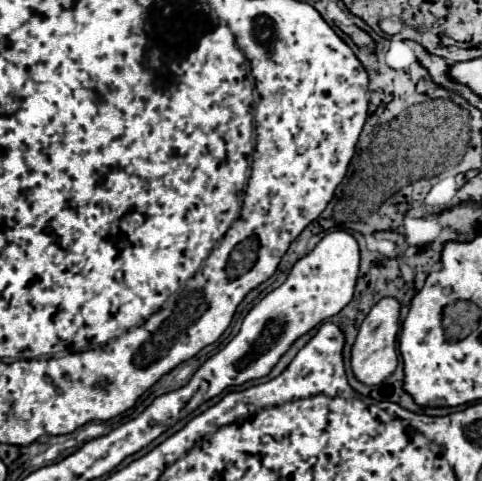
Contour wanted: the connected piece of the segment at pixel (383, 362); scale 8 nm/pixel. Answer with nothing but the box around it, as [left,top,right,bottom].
[351,298,399,386]

